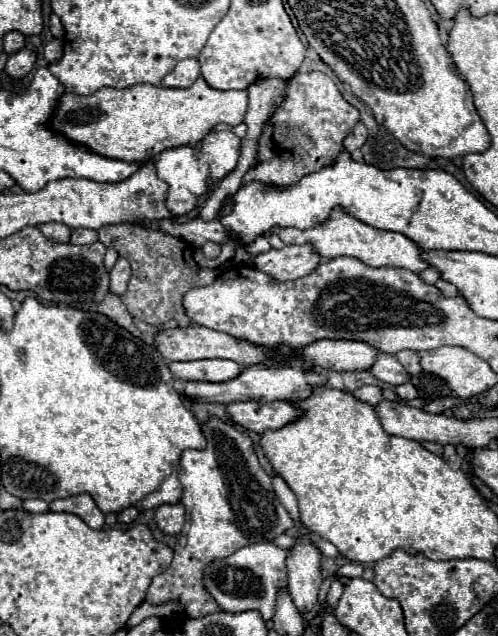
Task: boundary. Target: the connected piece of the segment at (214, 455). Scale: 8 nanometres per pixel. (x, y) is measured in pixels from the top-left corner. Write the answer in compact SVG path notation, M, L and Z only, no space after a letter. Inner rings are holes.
M210 417L202 425L202 433L206 437L206 447L186 449L178 463L178 479L184 487L182 503L186 507L186 523L178 535L174 559L164 573L152 579L146 593L146 601L152 605L180 601L186 617L204 617L212 611L220 611L212 595L204 589L202 579L202 571L212 559L224 559L232 555L232 551L252 543L272 541L294 527L288 511L272 489L268 473L258 463L252 439L218 417Z

